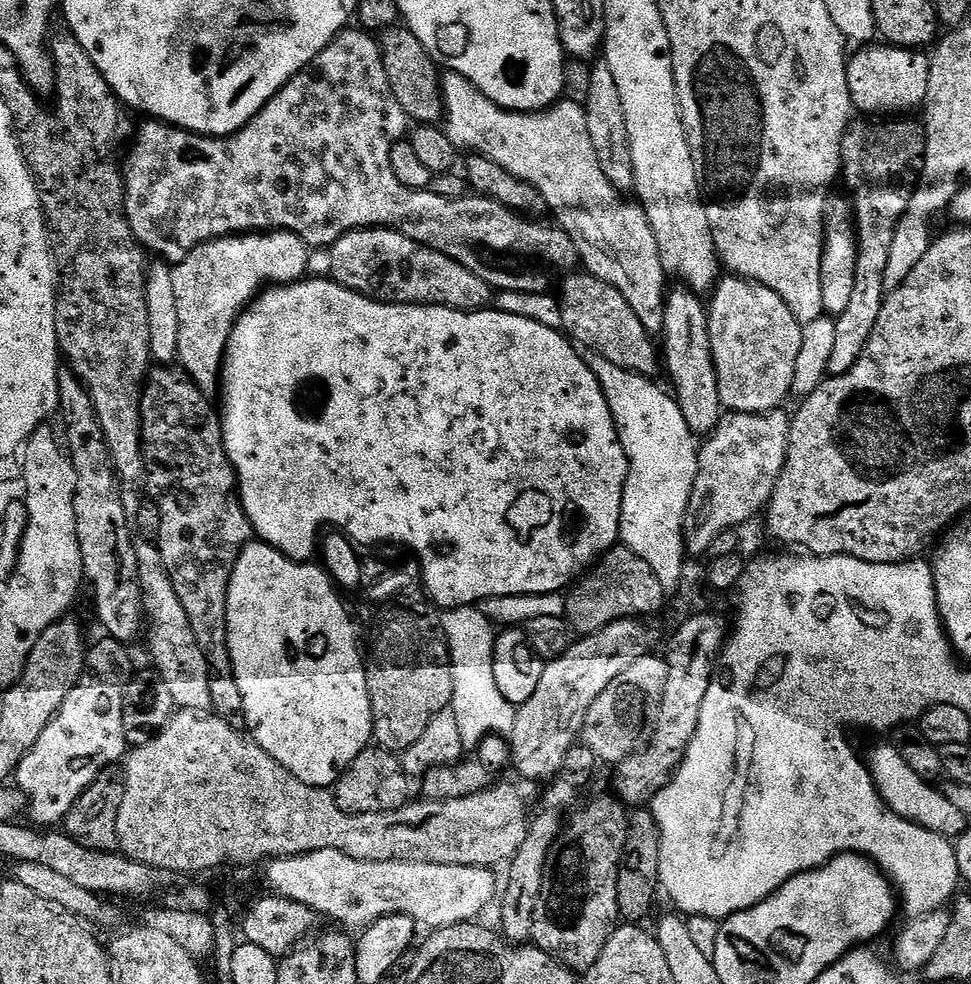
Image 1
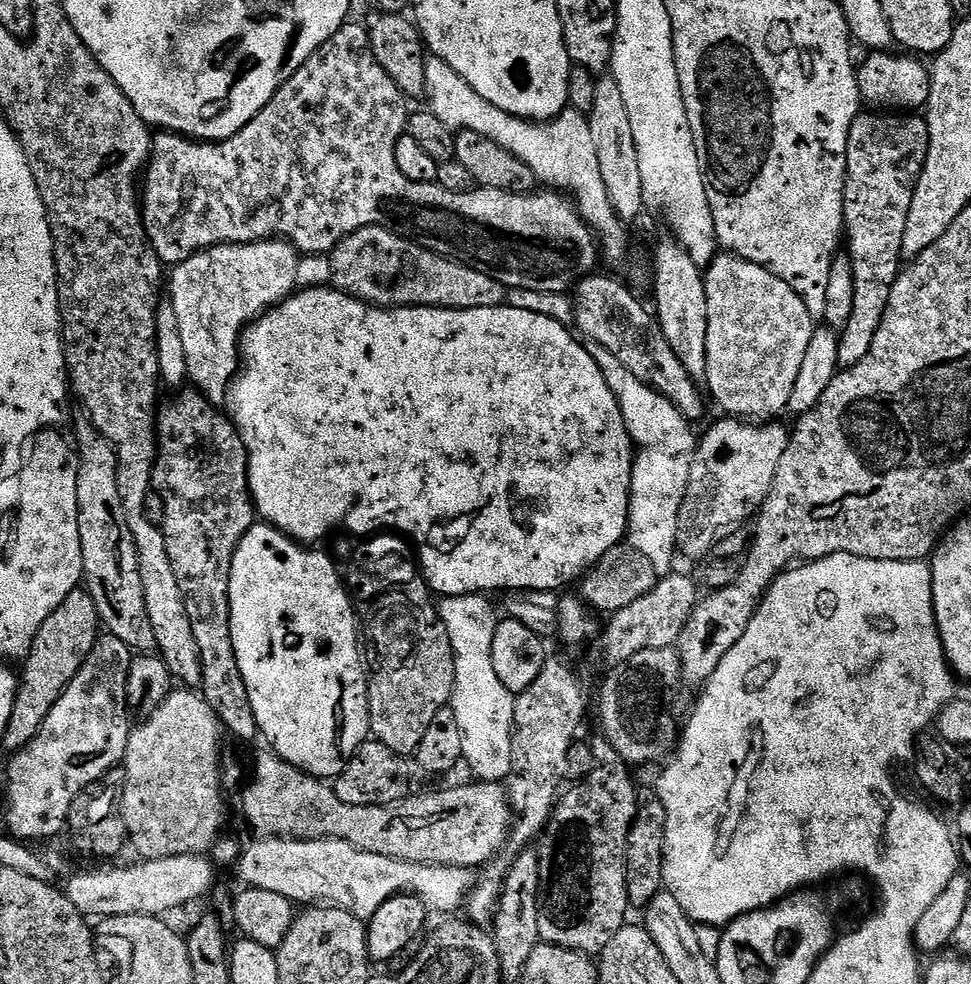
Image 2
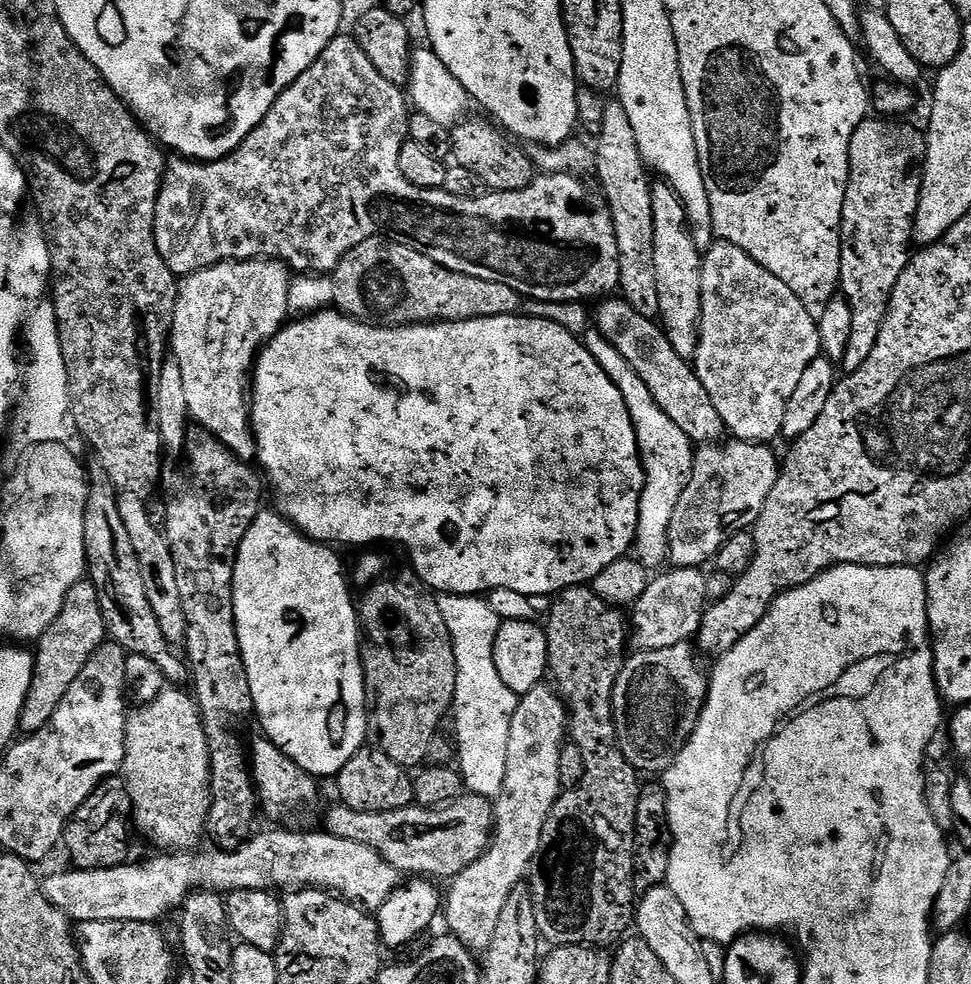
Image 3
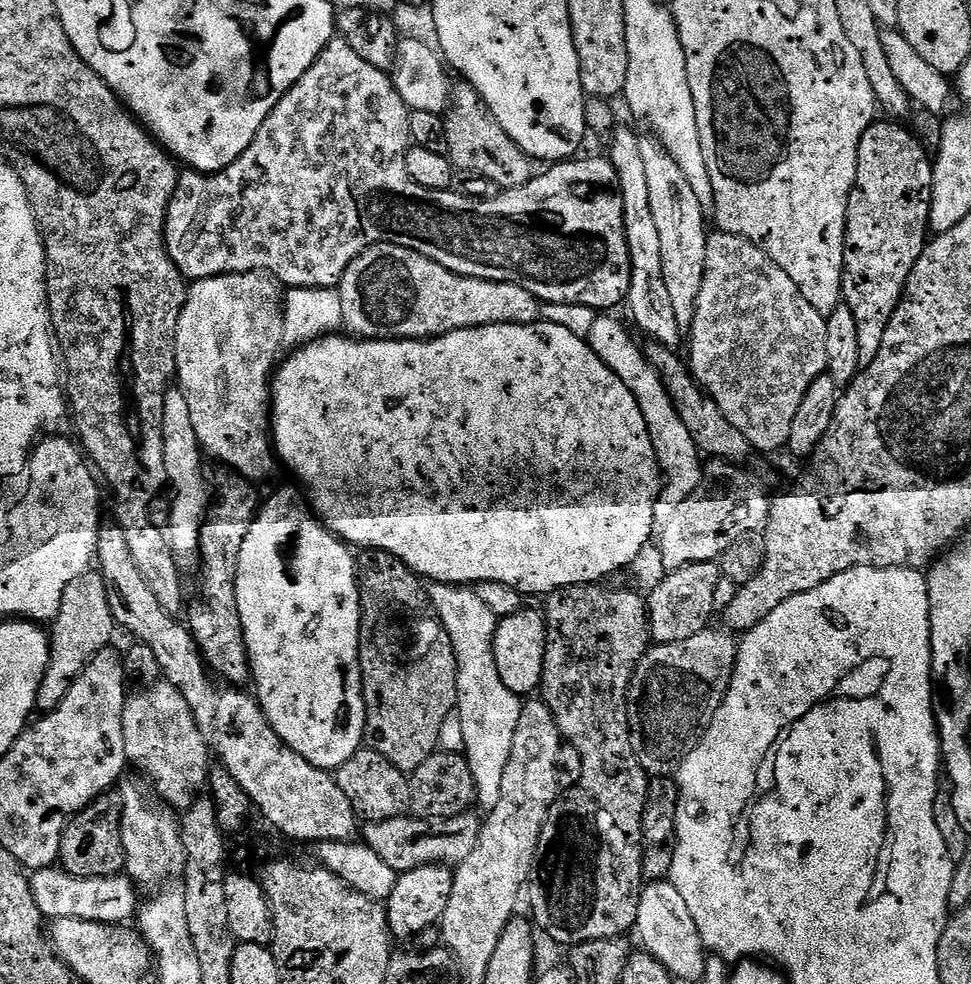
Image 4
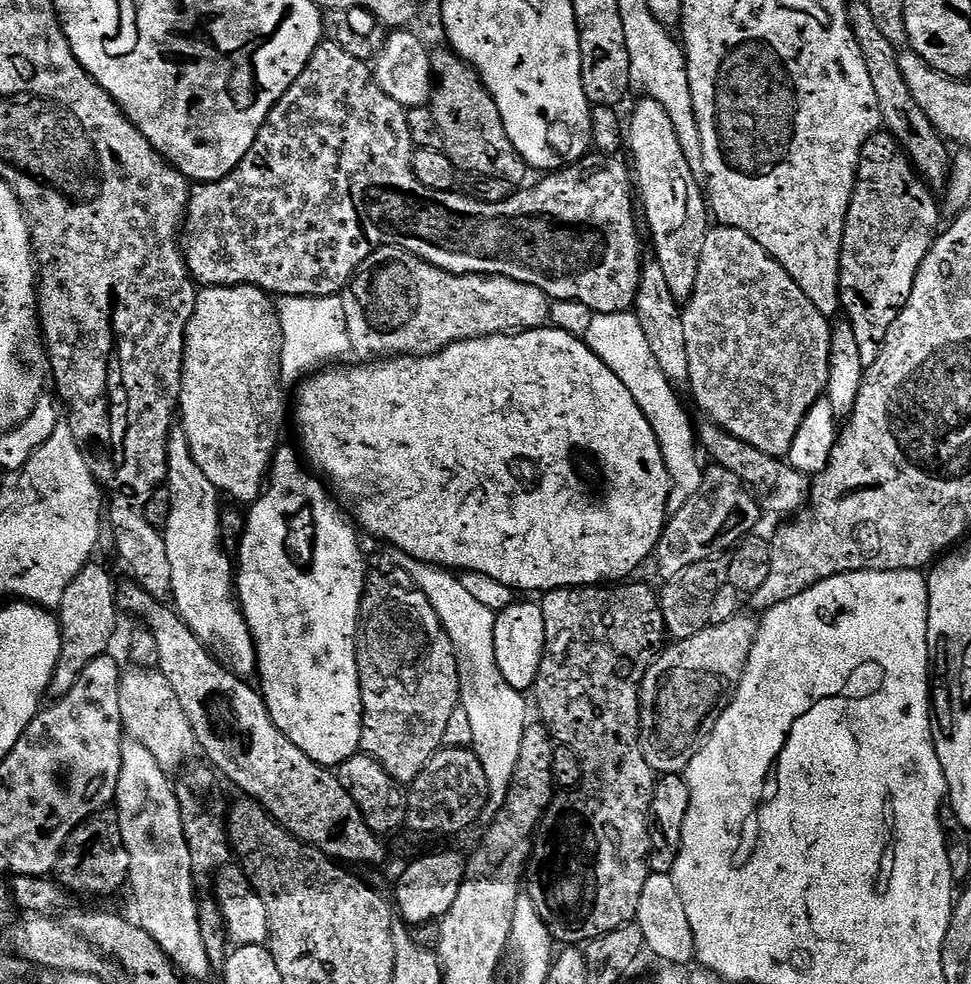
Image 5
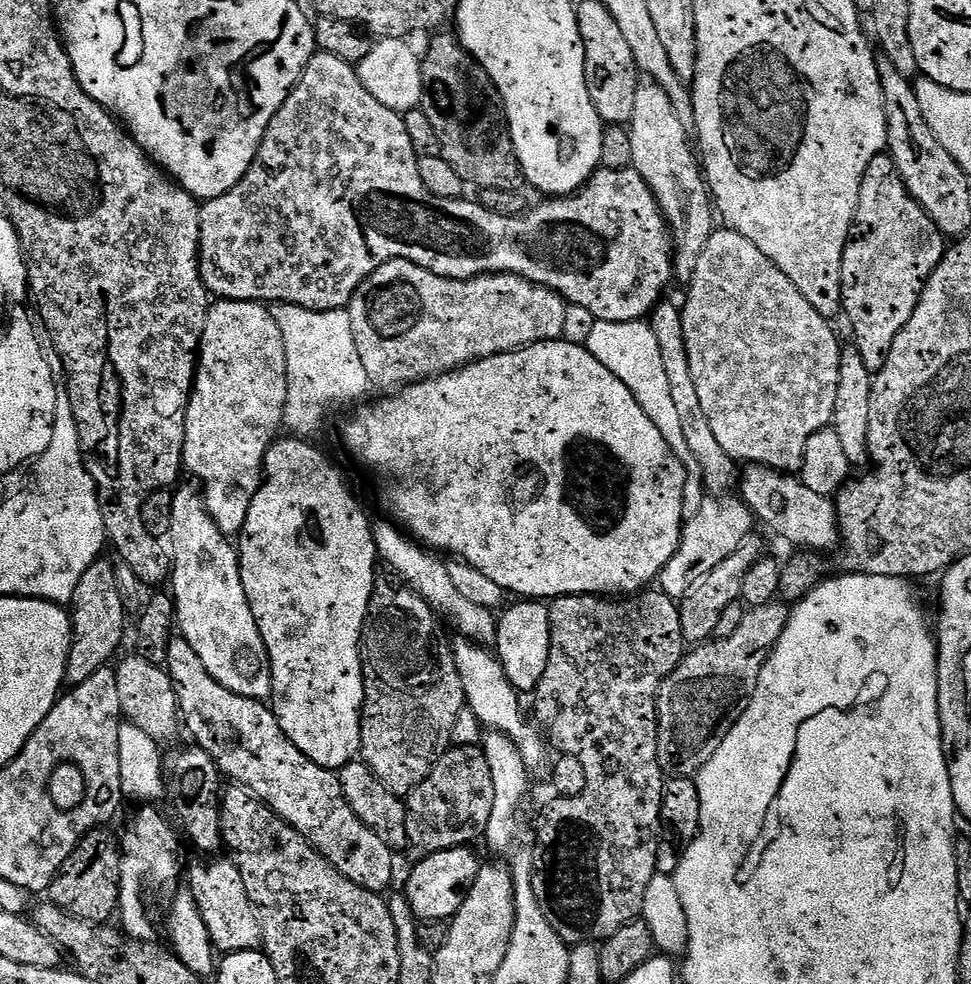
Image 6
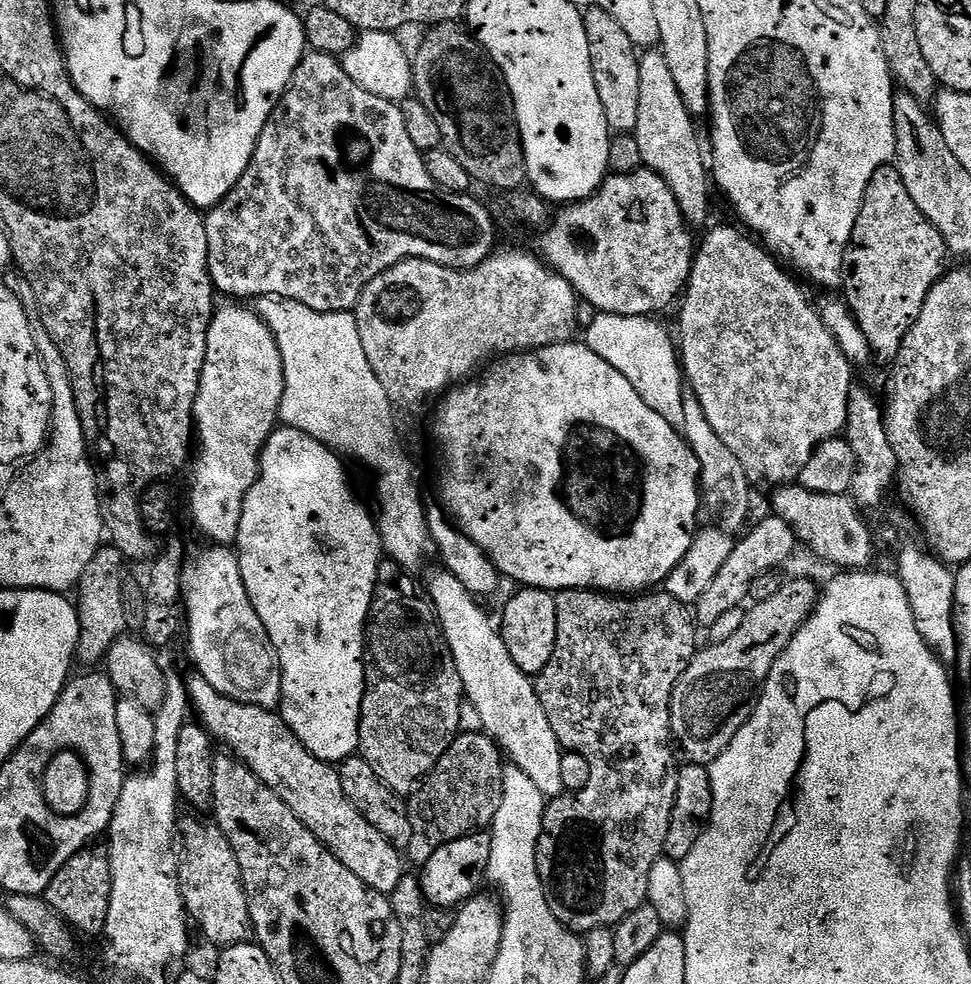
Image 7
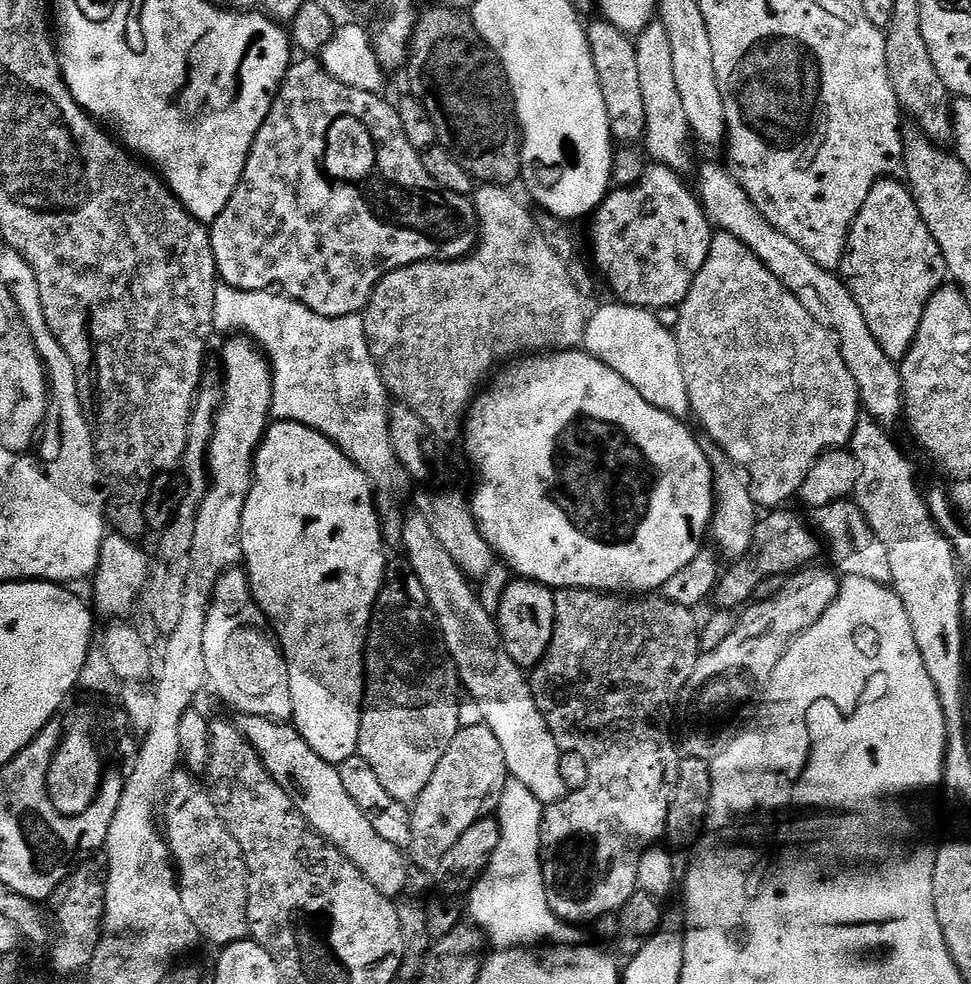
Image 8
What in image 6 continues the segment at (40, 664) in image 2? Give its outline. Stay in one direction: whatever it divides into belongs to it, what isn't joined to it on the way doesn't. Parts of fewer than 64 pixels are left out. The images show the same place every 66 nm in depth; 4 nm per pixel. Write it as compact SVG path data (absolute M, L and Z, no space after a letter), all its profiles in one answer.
M107 558L96 560L78 578L78 584L70 601L72 617L72 645L68 655L69 685L86 682L86 678L99 668L105 667L108 660L120 648L124 640L124 596L120 593L120 580L116 568Z

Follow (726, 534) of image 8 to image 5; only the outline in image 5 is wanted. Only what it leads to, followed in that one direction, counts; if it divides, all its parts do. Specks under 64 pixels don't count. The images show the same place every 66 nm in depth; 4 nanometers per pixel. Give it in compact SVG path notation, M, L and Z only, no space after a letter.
M655 262L645 263L640 270L640 285L634 301L634 311L640 320L642 330L646 330L646 340L662 366L662 374L673 386L687 385L690 378L690 357L686 354L686 326L681 305L670 294L670 285L666 282L666 274L662 274L662 266Z

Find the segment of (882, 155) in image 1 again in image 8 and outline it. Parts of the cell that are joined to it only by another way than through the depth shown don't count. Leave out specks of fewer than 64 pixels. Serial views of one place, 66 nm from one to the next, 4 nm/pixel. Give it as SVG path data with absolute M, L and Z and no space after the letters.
M879 180L866 194L866 202L862 202L862 210L848 231L848 245L838 272L854 294L870 334L882 346L882 354L899 362L918 334L930 298L945 287L949 275L942 250L938 250L934 234L922 222L907 183L897 180Z

